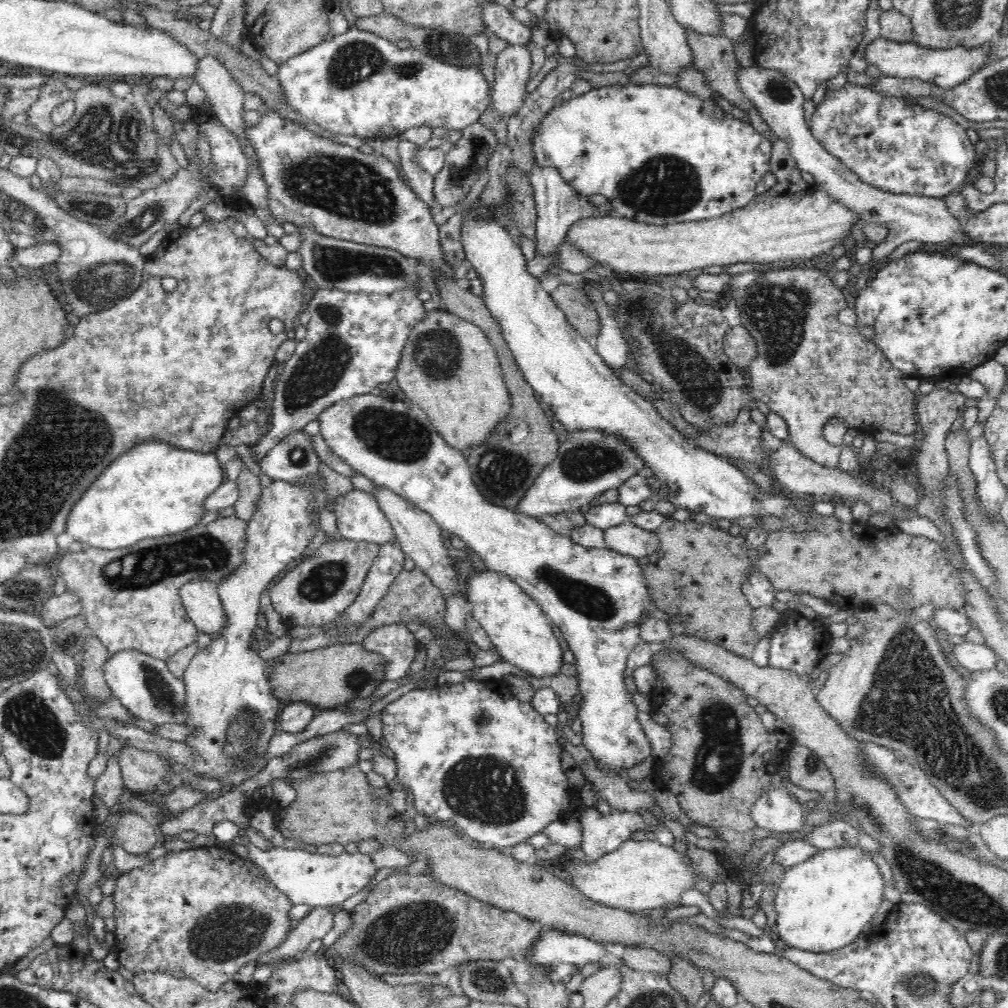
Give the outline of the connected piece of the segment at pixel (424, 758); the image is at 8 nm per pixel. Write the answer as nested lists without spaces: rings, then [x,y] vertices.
[[[486,674],[486,680],[483,681],[471,679],[447,687],[434,686],[431,689],[424,686],[423,689],[413,689],[383,708],[380,717],[382,738],[388,744],[388,749],[394,752],[394,760],[397,764],[397,780],[400,787],[412,794],[417,812],[426,816],[433,816],[438,822],[445,822],[455,829],[462,830],[472,840],[501,850],[508,850],[516,844],[524,843],[524,840],[531,836],[542,833],[544,826],[548,826],[550,822],[561,818],[562,808],[568,808],[572,804],[580,804],[580,802],[577,802],[577,792],[569,788],[568,778],[564,775],[564,770],[560,765],[560,762],[562,762],[560,754],[562,754],[563,748],[558,743],[554,727],[548,724],[543,715],[532,705],[514,697],[504,679],[496,680],[496,678],[490,678],[490,674]]]

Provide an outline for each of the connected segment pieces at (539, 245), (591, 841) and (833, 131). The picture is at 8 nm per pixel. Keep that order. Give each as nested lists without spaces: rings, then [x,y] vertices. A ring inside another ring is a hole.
[[[535,166],[531,174],[531,185],[533,188],[533,197],[536,207],[536,224],[534,224],[534,242],[535,258],[548,257],[550,259],[550,268],[544,270],[542,276],[536,277],[540,285],[545,285],[548,280],[555,278],[563,268],[557,262],[557,252],[565,243],[566,232],[568,228],[581,218],[595,216],[615,215],[612,209],[606,209],[605,206],[597,206],[589,202],[588,198],[580,196],[570,186],[564,177],[558,173],[558,169],[544,168]]]
[[[590,807],[581,818],[583,841],[581,849],[588,863],[616,850],[630,838],[634,830],[642,830],[644,821],[637,811],[612,811],[609,815],[600,815],[598,809]]]
[[[846,83],[841,90],[828,93],[815,109],[809,128],[826,151],[855,172],[862,182],[893,194],[945,198],[962,189],[973,166],[973,144],[966,129],[952,117],[862,85]]]

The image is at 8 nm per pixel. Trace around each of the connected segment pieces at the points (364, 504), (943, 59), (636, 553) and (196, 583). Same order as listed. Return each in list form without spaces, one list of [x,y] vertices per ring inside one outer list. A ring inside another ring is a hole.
[[[356,489],[333,500],[337,531],[344,540],[384,545],[395,538],[393,527],[373,493]]]
[[[878,36],[877,39],[866,46],[863,54],[867,64],[877,67],[882,75],[918,78],[947,90],[948,88],[954,88],[960,82],[964,82],[978,68],[992,62],[987,59],[986,48],[988,46],[989,44],[972,49],[960,46],[952,48],[952,50],[931,50],[930,48],[919,48],[916,44],[910,44],[909,42],[898,43]]]
[[[631,522],[608,528],[604,535],[608,549],[637,559],[654,554],[660,547],[655,532],[646,531]]]
[[[194,578],[178,588],[178,595],[198,630],[214,634],[226,624],[226,613],[222,607],[216,582]]]

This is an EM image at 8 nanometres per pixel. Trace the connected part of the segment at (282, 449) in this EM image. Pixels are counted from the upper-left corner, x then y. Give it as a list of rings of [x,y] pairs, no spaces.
[[[301,429],[270,448],[261,459],[261,471],[273,480],[300,482],[309,475],[316,477],[319,474],[319,460],[314,436]]]

